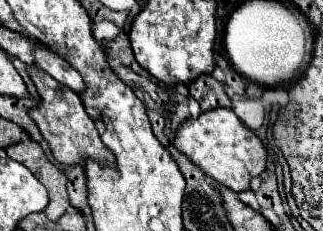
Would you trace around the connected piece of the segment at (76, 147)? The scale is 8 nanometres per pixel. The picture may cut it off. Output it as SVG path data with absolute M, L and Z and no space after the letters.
M30 66L28 74L30 74L30 78L36 86L38 96L40 96L40 104L36 108L32 108L28 114L38 124L44 140L50 144L50 150L52 150L54 158L60 164L80 164L82 166L86 158L98 160L102 164L104 162L112 164L112 154L102 144L102 140L100 140L100 136L94 128L94 122L88 118L78 94L72 92L68 86L56 82L48 72L44 72L36 66Z

